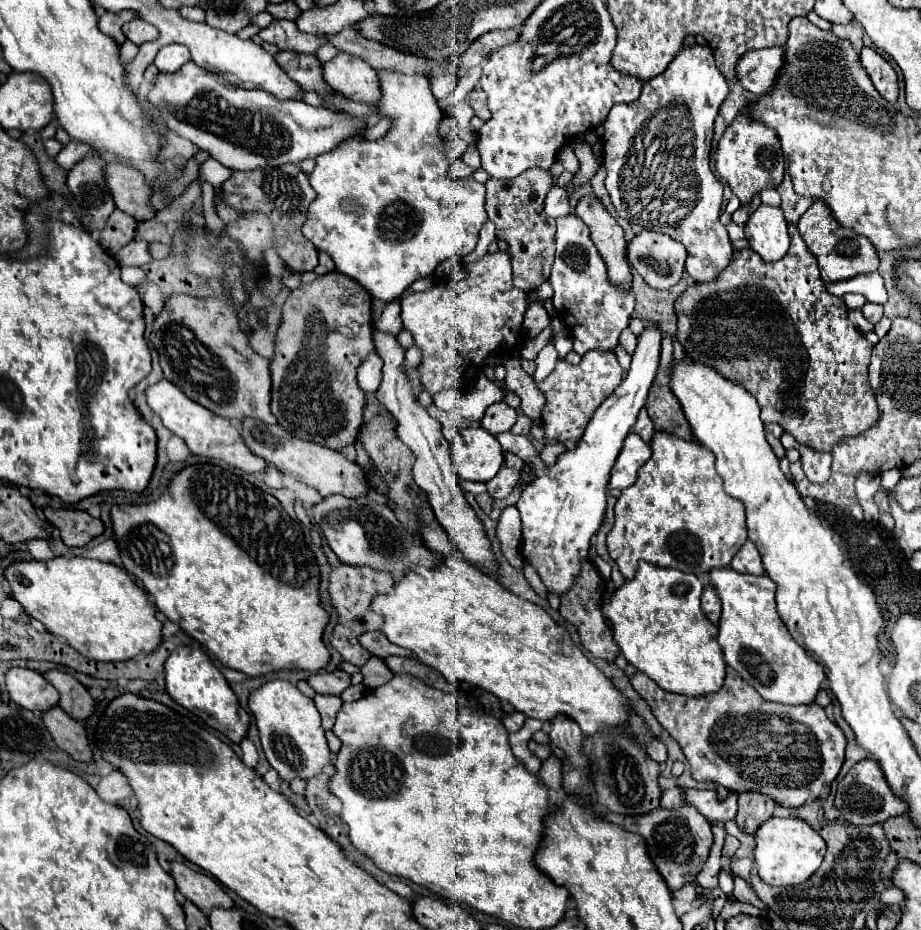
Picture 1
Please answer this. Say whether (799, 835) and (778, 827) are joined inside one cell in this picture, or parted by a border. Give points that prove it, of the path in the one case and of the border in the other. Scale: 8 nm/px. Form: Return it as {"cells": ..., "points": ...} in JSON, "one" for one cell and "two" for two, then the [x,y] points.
{"cells":"one","points":[[779,829]]}

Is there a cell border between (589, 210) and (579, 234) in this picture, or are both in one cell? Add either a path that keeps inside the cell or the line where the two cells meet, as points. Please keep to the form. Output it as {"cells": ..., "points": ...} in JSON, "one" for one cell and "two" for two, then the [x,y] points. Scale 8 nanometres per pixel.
{"cells":"two","points":[[575,214],[588,225],[592,240],[596,243],[606,263],[609,279],[616,283],[617,287],[631,289]]}

